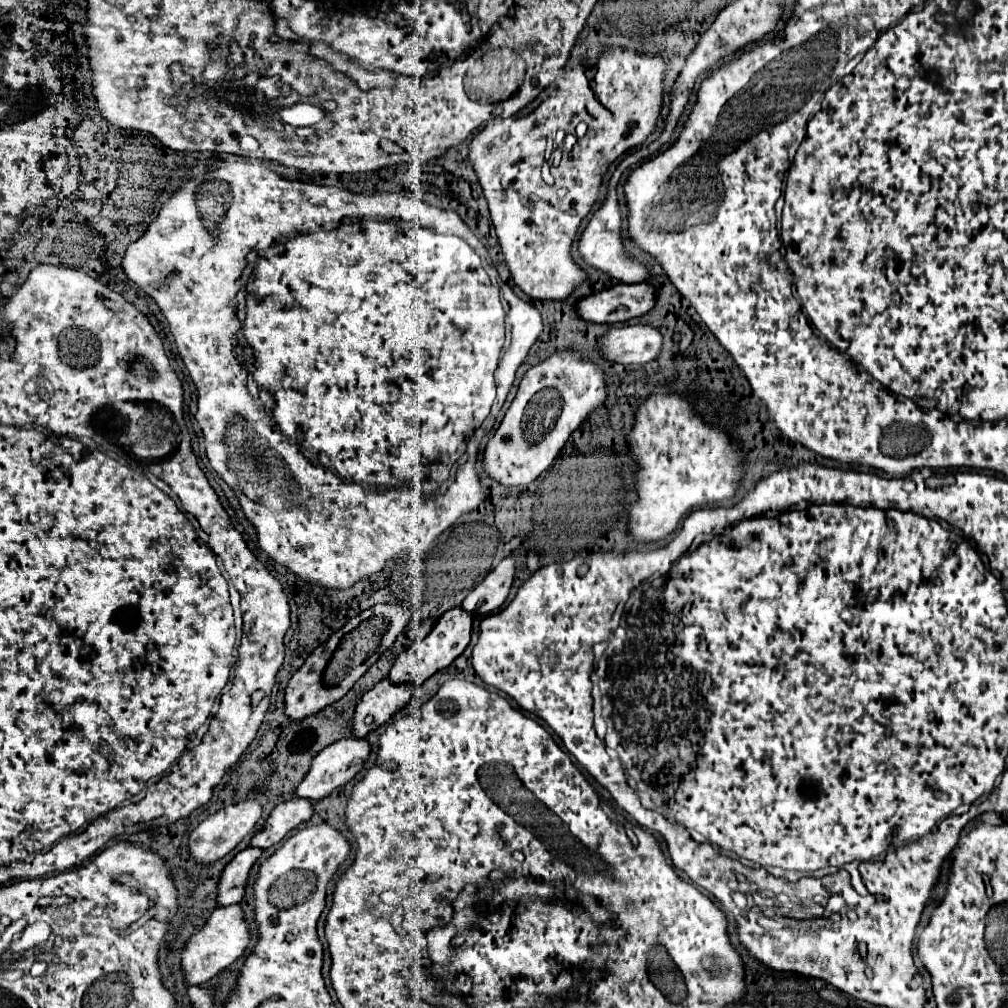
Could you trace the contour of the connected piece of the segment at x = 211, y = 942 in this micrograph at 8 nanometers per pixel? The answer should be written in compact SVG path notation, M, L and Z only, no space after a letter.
M236 903L228 907L218 907L210 915L206 927L202 927L196 935L192 935L182 951L182 969L186 973L188 985L202 985L222 969L230 967L236 959L244 955L250 941L252 941L252 931L244 919L242 905Z

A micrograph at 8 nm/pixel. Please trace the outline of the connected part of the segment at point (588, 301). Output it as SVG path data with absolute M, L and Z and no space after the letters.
M618 283L610 289L584 297L578 303L578 315L592 323L622 323L642 317L656 305L656 291L650 283Z

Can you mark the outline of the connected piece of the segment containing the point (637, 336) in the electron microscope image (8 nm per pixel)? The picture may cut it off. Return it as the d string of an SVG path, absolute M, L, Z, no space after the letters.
M650 325L608 329L608 333L602 337L602 351L608 361L644 365L658 359L662 351L662 333Z

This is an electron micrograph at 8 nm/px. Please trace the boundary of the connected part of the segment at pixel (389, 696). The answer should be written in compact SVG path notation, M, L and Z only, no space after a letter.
M382 679L362 695L354 713L354 737L366 737L384 725L412 697L412 685Z

